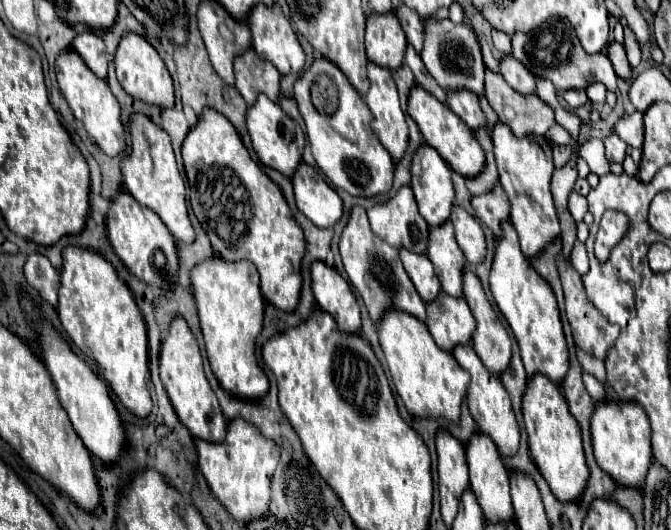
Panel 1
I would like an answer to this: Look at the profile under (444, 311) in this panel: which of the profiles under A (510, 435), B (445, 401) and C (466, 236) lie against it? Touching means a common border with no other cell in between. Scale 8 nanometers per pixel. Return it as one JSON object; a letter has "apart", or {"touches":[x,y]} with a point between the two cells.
{"A":{"touches":[459,344]},"B":{"touches":[434,339]},"C":"apart"}

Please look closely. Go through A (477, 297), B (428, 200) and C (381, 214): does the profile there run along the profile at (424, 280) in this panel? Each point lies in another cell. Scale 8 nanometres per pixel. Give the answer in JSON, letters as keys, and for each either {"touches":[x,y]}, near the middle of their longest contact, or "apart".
{"A":"apart","B":"apart","C":{"touches":[410,250]}}

